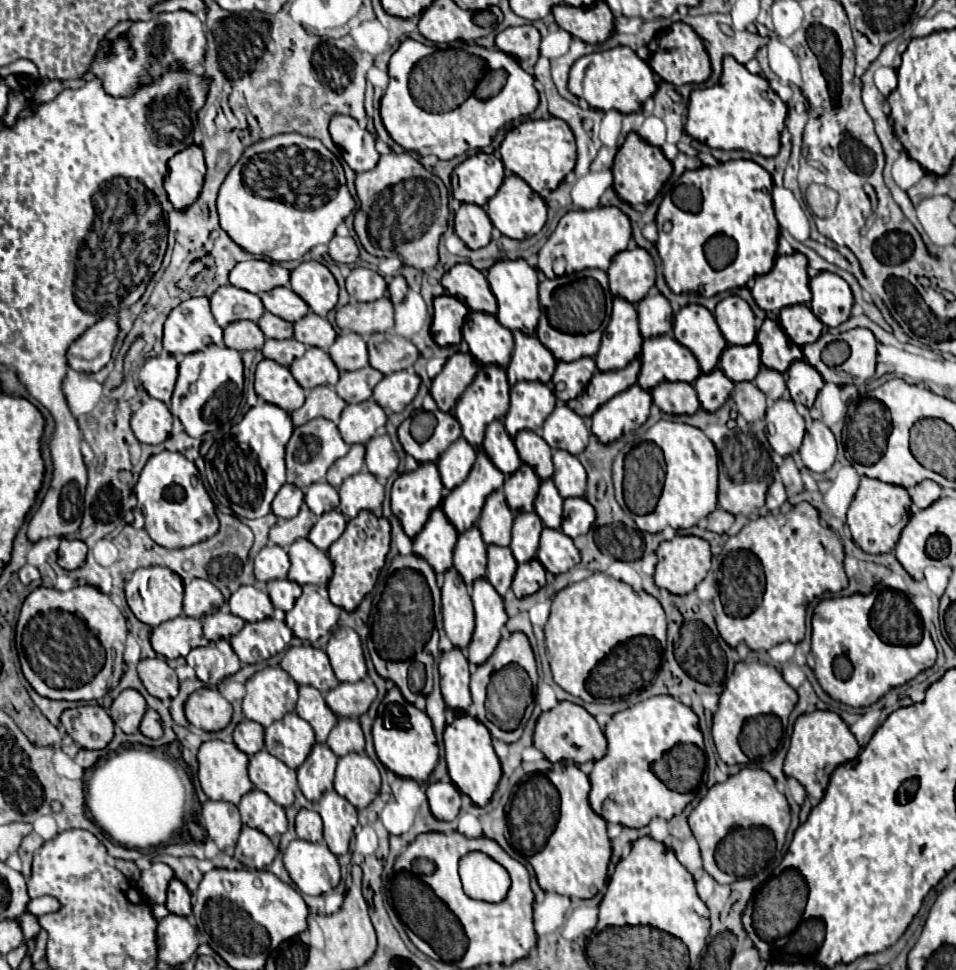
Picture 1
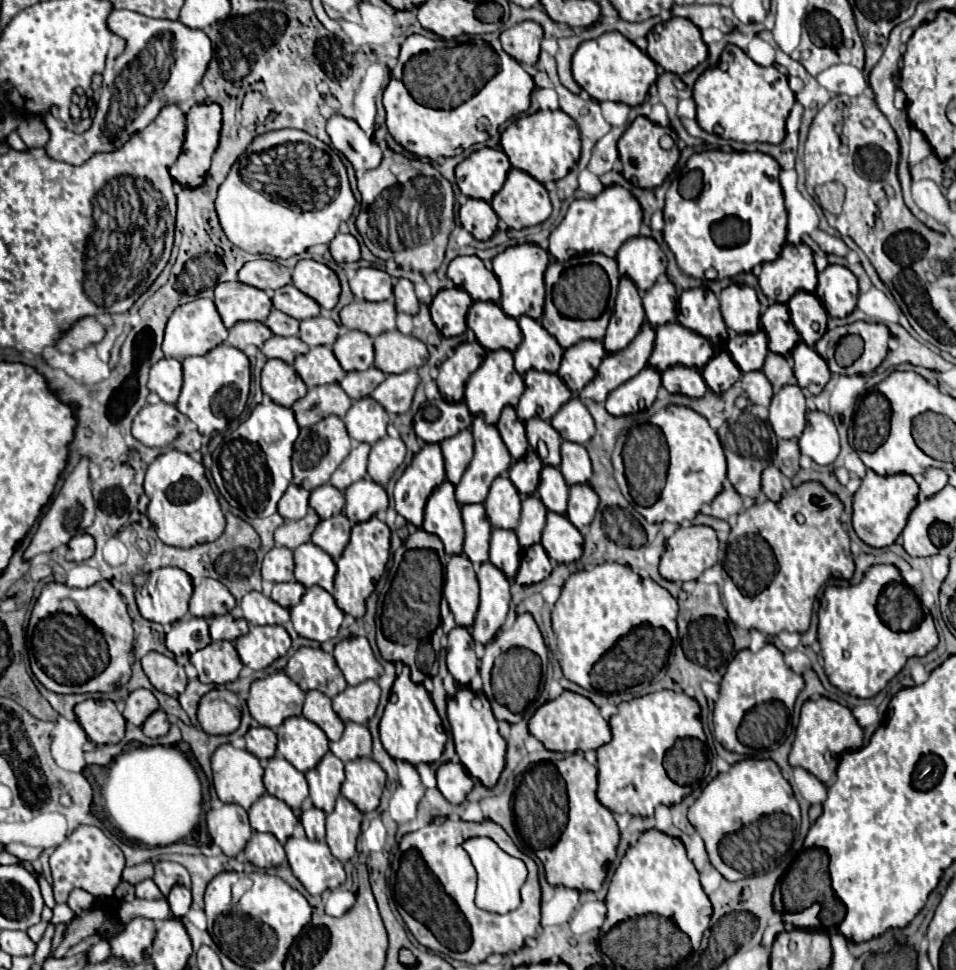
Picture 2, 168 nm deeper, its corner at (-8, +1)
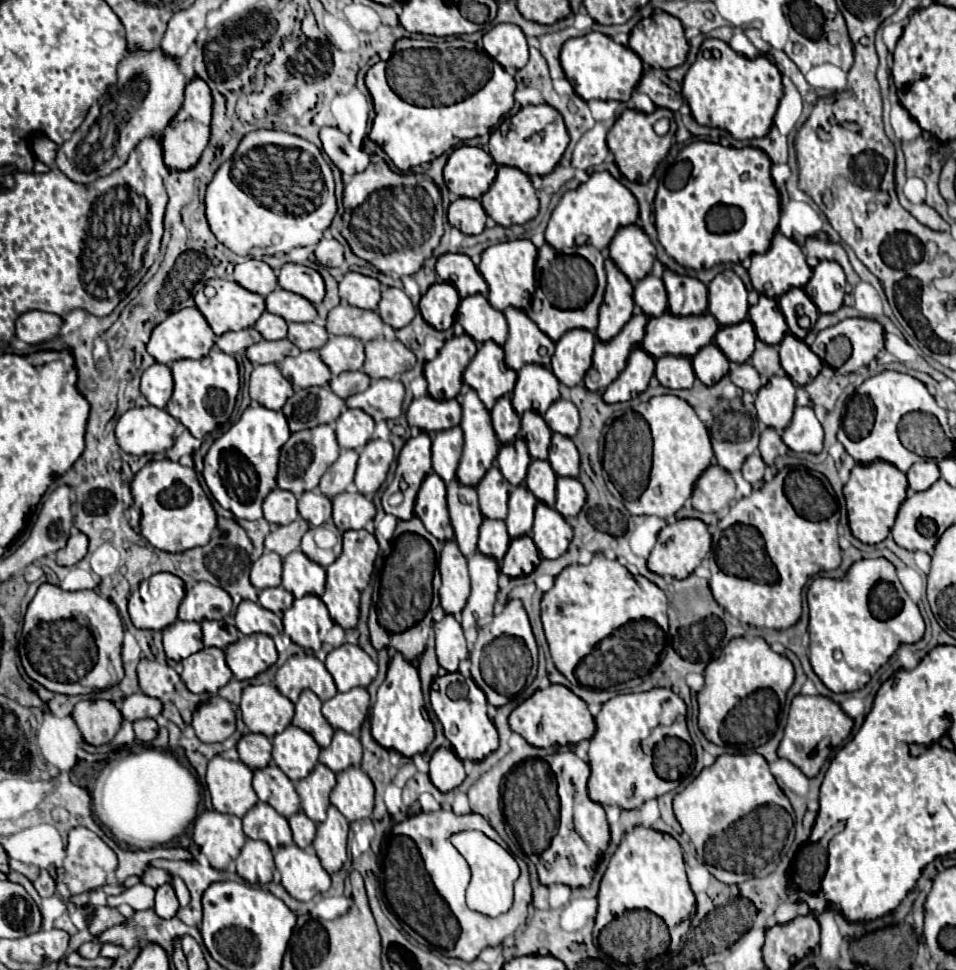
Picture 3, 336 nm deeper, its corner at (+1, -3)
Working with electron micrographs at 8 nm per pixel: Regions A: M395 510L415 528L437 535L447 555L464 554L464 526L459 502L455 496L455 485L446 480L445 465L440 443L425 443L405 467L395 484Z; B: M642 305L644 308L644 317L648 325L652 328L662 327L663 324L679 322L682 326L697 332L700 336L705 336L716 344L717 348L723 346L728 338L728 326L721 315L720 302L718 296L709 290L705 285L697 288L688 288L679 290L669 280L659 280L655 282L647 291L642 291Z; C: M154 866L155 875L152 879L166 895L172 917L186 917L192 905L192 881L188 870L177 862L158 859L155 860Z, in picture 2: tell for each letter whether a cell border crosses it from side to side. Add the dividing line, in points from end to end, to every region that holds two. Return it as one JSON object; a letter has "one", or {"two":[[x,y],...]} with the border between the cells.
{"A":{"two":[[445,479],[430,493],[424,503],[421,527]]},"B":{"two":[[679,290],[677,295],[677,320]]},"C":{"two":[[189,889],[185,885],[176,884],[165,894]]}}

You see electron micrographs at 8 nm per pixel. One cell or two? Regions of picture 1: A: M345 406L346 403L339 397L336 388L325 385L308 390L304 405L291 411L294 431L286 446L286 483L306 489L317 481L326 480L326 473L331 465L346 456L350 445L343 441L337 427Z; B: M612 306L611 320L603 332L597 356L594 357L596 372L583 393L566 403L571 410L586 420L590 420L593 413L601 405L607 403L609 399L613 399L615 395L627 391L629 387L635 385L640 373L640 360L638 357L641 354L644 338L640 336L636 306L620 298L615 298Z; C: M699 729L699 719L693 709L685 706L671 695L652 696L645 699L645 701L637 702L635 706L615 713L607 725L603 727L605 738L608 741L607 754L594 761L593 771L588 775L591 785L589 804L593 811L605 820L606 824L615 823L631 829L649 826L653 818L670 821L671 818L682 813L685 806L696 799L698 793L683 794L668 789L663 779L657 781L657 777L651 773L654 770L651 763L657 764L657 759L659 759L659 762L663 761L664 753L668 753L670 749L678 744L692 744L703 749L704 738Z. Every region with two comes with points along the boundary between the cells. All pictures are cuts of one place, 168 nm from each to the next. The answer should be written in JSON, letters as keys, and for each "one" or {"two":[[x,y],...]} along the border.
{"A":{"two":[[336,424],[328,418],[318,417],[294,426]]},"B":{"two":[[638,358],[616,370],[596,370]]},"C":"one"}

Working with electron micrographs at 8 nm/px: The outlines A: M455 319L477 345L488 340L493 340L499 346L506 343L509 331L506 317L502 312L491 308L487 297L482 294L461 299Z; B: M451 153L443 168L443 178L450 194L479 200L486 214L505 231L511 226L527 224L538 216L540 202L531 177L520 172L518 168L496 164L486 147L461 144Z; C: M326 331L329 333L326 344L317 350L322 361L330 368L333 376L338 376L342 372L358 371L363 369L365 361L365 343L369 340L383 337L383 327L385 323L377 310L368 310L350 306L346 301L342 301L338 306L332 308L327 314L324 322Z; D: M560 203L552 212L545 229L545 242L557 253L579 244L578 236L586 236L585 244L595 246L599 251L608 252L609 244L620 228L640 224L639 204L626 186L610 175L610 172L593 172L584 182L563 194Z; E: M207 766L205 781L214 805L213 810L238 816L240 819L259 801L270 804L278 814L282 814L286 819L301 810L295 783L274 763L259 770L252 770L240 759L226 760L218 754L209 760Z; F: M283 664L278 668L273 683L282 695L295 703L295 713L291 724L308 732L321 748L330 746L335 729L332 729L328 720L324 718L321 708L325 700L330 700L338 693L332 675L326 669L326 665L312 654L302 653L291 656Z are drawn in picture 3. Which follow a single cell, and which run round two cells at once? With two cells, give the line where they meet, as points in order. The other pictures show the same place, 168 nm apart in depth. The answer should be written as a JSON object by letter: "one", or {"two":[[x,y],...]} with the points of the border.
{"A":"one","B":{"two":[[499,165],[489,188],[479,199]]},"C":{"two":[[329,335],[331,333],[353,335],[364,343]]},"D":"one","E":{"two":[[253,770],[252,788],[259,800]]},"F":{"two":[[295,703],[304,689],[309,689],[322,703]]}}

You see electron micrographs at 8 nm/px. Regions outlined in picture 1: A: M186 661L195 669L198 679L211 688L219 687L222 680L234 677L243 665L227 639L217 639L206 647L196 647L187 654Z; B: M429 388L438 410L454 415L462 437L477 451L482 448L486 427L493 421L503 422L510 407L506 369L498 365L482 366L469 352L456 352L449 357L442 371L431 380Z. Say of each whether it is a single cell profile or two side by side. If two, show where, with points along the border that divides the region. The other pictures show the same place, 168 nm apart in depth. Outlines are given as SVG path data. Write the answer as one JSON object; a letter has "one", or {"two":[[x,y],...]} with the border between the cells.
{"A":"one","B":{"two":[[482,366],[456,401],[451,413]]}}

